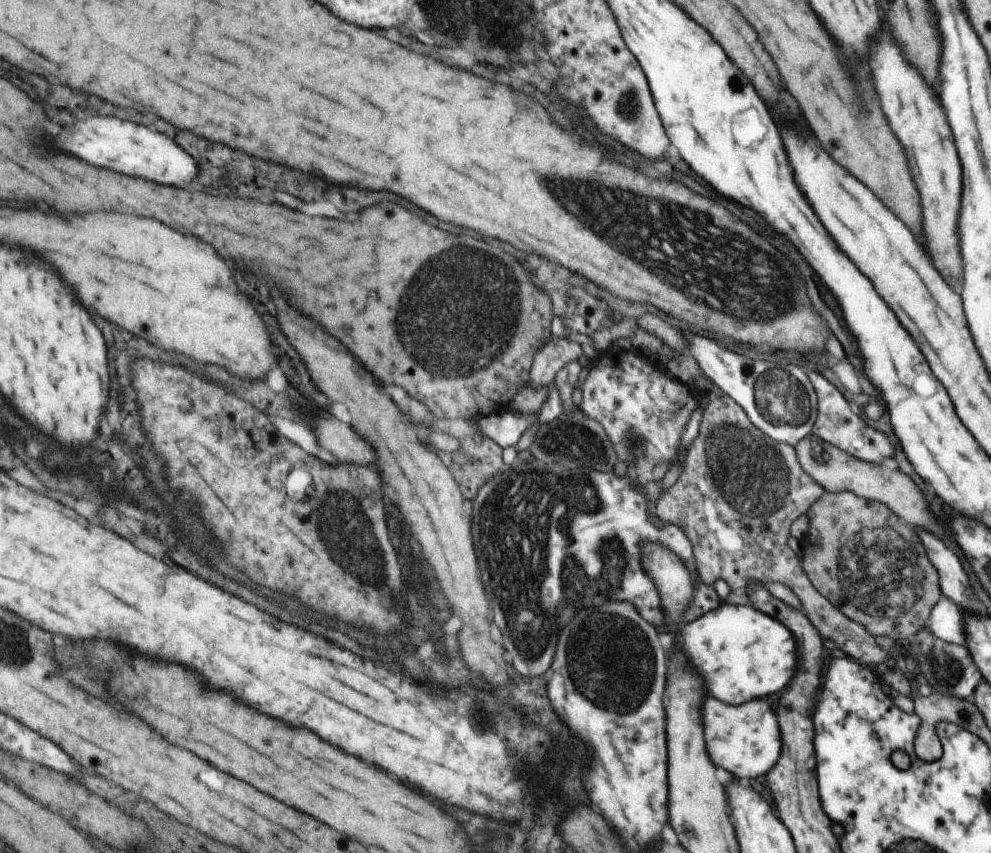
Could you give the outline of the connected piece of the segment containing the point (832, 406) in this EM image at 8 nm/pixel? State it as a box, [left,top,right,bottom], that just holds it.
[807,370,893,464]

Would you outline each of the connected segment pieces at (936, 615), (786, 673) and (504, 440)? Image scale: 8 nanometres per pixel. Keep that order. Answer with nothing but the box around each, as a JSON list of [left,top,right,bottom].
[[926,598,966,648],[666,602,796,706],[476,410,537,449]]

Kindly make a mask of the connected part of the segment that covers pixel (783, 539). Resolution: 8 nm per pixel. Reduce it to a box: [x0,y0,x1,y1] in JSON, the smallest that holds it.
[653,394,891,668]

